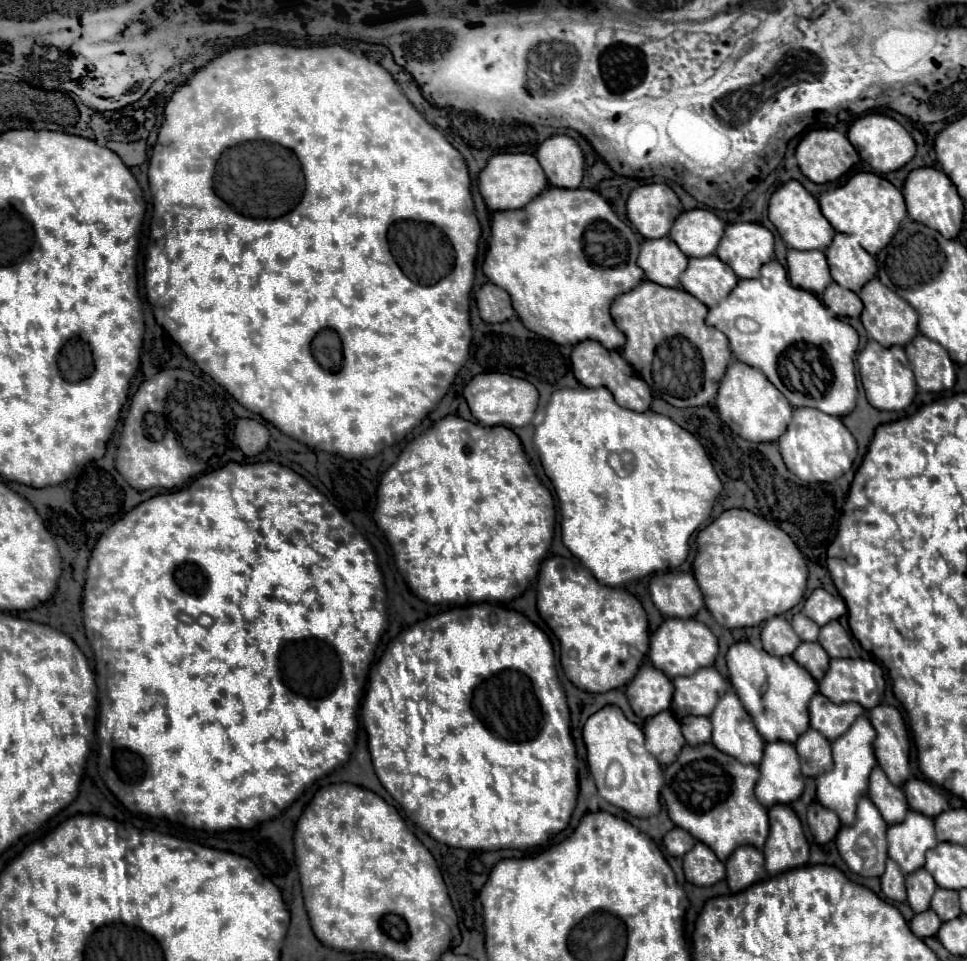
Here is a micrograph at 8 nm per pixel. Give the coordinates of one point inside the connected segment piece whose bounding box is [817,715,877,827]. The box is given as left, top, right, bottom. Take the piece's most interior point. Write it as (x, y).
(838, 790)

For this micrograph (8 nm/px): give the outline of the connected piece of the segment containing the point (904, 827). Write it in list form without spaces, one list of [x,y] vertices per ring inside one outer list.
[[[909,811],[903,823],[887,829],[889,857],[899,863],[901,871],[909,875],[925,865],[925,851],[937,845],[935,825],[929,817]]]

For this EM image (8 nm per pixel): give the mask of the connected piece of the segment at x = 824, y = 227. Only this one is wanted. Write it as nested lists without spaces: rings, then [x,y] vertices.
[[[787,181],[773,193],[769,201],[769,221],[775,225],[787,247],[799,251],[807,251],[807,249],[823,251],[831,245],[831,239],[835,235],[831,223],[823,217],[817,199],[797,181]]]

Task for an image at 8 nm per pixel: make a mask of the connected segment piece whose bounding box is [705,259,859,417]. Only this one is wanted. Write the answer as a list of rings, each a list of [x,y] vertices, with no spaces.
[[[779,261],[765,263],[757,279],[741,279],[737,287],[715,307],[709,309],[707,325],[717,327],[729,339],[733,355],[767,375],[767,379],[787,397],[793,407],[815,407],[827,415],[845,417],[855,409],[857,379],[855,379],[855,353],[859,347],[857,331],[835,317],[813,293],[793,287],[787,279],[787,271]]]

